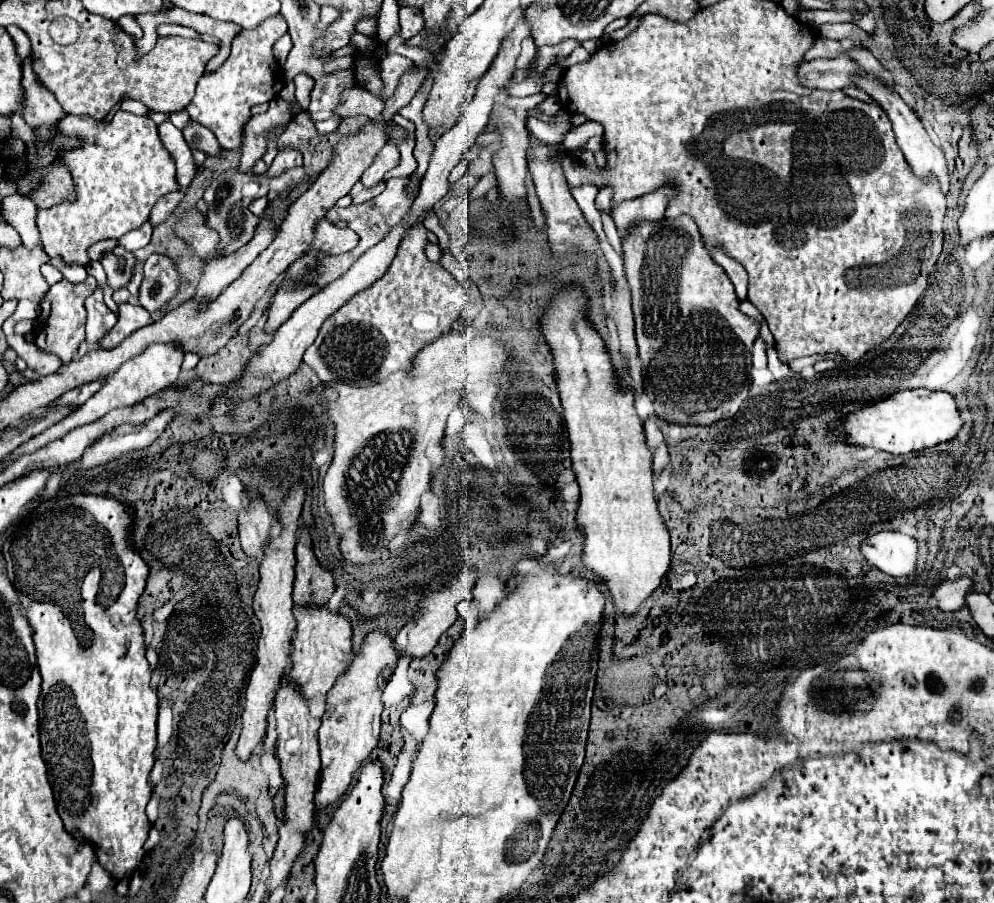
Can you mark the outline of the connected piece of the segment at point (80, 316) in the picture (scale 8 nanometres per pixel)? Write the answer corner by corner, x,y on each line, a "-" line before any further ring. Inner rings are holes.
89,275
83,283
69,283
67,279
55,283
49,287
45,297
39,303
41,313
47,315
39,321
35,327
35,345
45,351
57,355
63,363
69,363
73,359
73,353
77,351
79,343
85,339
85,299
95,291
95,279

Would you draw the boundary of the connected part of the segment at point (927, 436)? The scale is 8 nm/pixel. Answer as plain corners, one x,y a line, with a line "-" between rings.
909,389
889,395
883,401
873,405
865,405
863,409
855,409
849,417
841,419
843,423
837,427
839,433
845,435
845,441
859,447
873,447
879,451
887,451
893,455
921,451
939,443
953,439
961,429
961,417
957,411
955,397
943,391
927,391
927,389

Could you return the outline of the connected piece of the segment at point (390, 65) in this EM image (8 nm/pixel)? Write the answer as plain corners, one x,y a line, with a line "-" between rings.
389,55
389,59
383,59
381,63
381,79
383,80
383,93
391,97
395,93
395,87
399,85
399,77
403,71
411,67
411,61
401,55

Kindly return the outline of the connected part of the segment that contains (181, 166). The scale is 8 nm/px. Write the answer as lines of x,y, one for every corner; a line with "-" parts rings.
171,121
161,123
157,127
157,131
159,131
159,137
161,137
161,143
165,143
167,151
171,153
171,157
175,161
175,167
177,167
177,183
185,189
193,181
193,175
197,171
197,165
193,161
191,149
185,143
183,133

